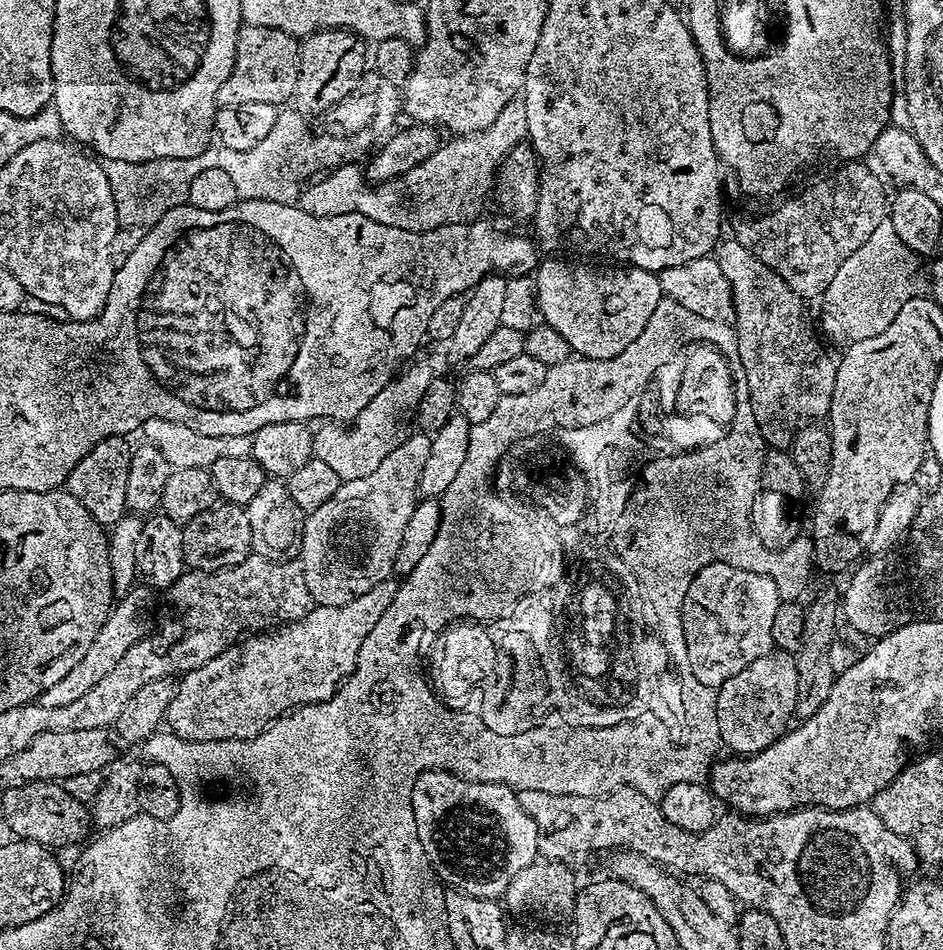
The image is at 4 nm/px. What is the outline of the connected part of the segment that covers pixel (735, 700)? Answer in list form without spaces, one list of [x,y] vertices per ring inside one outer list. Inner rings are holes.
[[[773,650],[758,658],[758,662],[750,662],[750,666],[734,674],[734,678],[726,678],[726,682],[716,692],[721,745],[732,751],[729,753],[741,757],[766,750],[766,746],[789,731],[797,698],[798,670],[793,653]]]

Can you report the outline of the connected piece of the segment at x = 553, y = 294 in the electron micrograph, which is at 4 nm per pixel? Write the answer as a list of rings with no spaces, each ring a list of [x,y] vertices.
[[[568,258],[544,259],[539,261],[535,269],[535,272],[537,271],[536,304],[540,307],[541,314],[544,315],[543,323],[565,338],[577,357],[586,360],[609,360],[622,354],[622,350],[626,350],[626,346],[630,346],[630,342],[634,342],[634,338],[638,338],[638,334],[646,330],[646,322],[650,322],[650,314],[658,310],[658,302],[662,298],[662,293],[657,273],[631,266],[591,268],[588,265],[591,263],[573,262]]]

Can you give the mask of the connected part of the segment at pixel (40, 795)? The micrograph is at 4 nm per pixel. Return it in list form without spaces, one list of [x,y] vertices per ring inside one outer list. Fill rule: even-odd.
[[[55,780],[19,783],[4,792],[6,816],[13,837],[38,842],[42,847],[53,850],[68,848],[71,844],[83,845],[89,839],[88,831],[94,828],[93,813],[88,804],[86,806],[78,797],[71,796],[63,783]]]

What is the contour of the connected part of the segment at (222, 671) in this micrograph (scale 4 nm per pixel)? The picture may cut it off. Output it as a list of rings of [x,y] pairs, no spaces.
[[[389,578],[378,582],[374,590],[368,590],[346,606],[316,604],[305,617],[271,631],[250,635],[201,668],[183,673],[177,697],[168,710],[167,727],[184,740],[249,740],[265,732],[279,716],[285,716],[294,708],[326,702],[354,670],[358,662],[358,650],[362,650],[366,634],[378,626],[378,618],[386,614],[400,586],[399,579]]]

